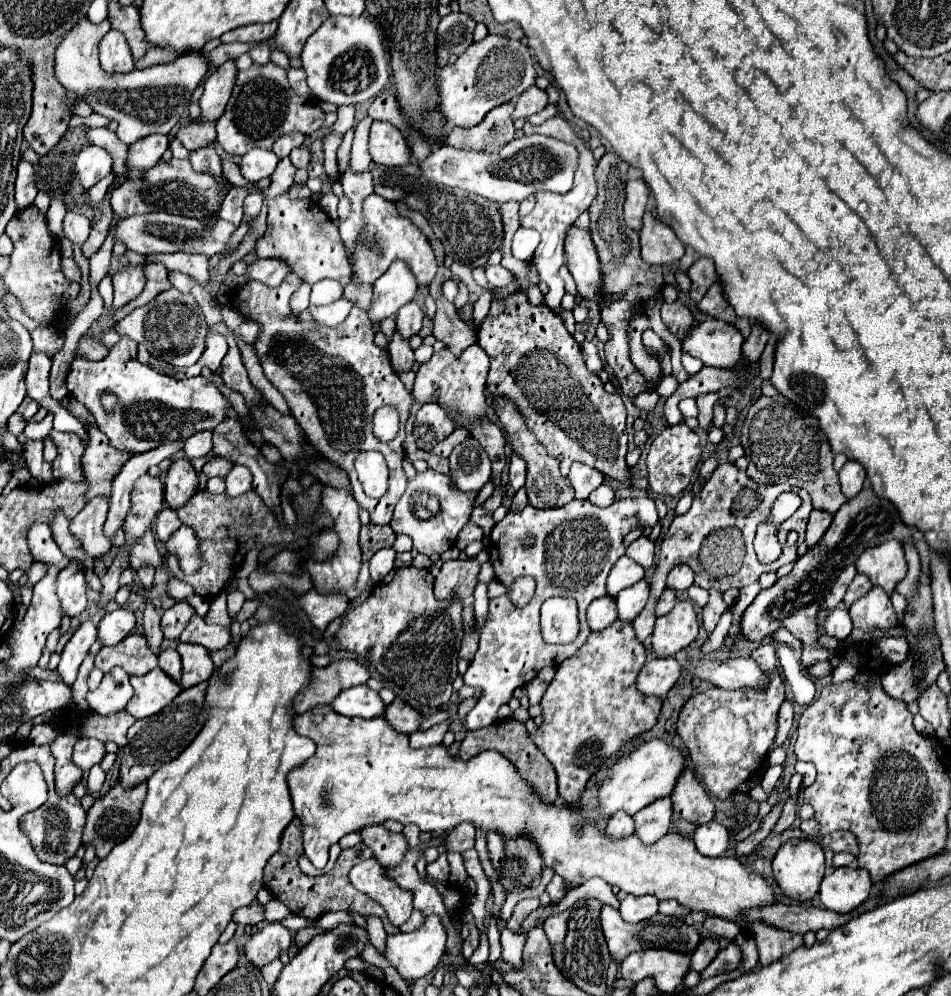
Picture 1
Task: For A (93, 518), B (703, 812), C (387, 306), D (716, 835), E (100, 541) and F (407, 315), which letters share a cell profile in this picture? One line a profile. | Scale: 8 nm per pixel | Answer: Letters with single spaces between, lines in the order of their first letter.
A E
B
C
D
F

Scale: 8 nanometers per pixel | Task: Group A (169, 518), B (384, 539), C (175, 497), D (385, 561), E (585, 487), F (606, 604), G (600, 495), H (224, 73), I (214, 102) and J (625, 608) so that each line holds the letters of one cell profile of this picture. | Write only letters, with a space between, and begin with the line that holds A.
A
B
C
D
E
F
G
H I
J

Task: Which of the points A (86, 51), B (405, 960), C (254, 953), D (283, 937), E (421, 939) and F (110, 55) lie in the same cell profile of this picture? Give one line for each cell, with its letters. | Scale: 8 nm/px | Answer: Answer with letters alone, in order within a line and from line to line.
A
B E
C D
F

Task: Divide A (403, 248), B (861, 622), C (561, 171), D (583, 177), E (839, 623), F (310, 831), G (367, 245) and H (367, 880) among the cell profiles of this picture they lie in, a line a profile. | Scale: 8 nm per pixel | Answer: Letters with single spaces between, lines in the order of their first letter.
A G
B
C
D
E
F
H

